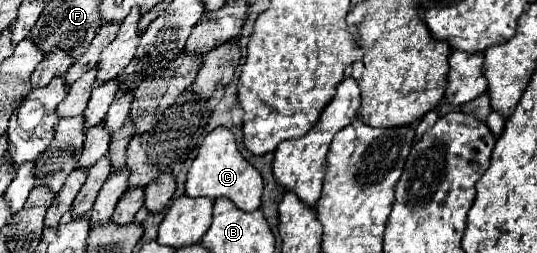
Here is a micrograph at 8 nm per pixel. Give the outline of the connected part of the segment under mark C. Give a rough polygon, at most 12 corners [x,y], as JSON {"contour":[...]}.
{"contour":[[215,128],[187,174],[191,198],[259,208],[261,174],[235,136]]}

